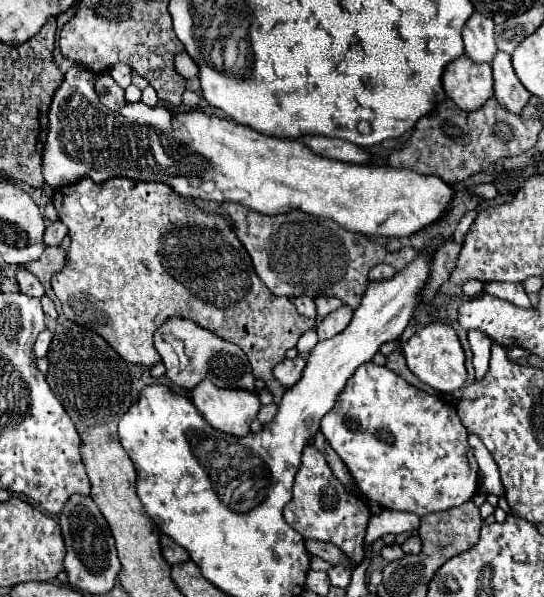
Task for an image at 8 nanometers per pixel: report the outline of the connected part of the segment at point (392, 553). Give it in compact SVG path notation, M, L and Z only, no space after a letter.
M394 543L394 545L384 545L384 549L380 551L380 555L382 555L384 559L388 559L388 561L396 561L396 559L404 557L404 551L400 549L398 543Z

